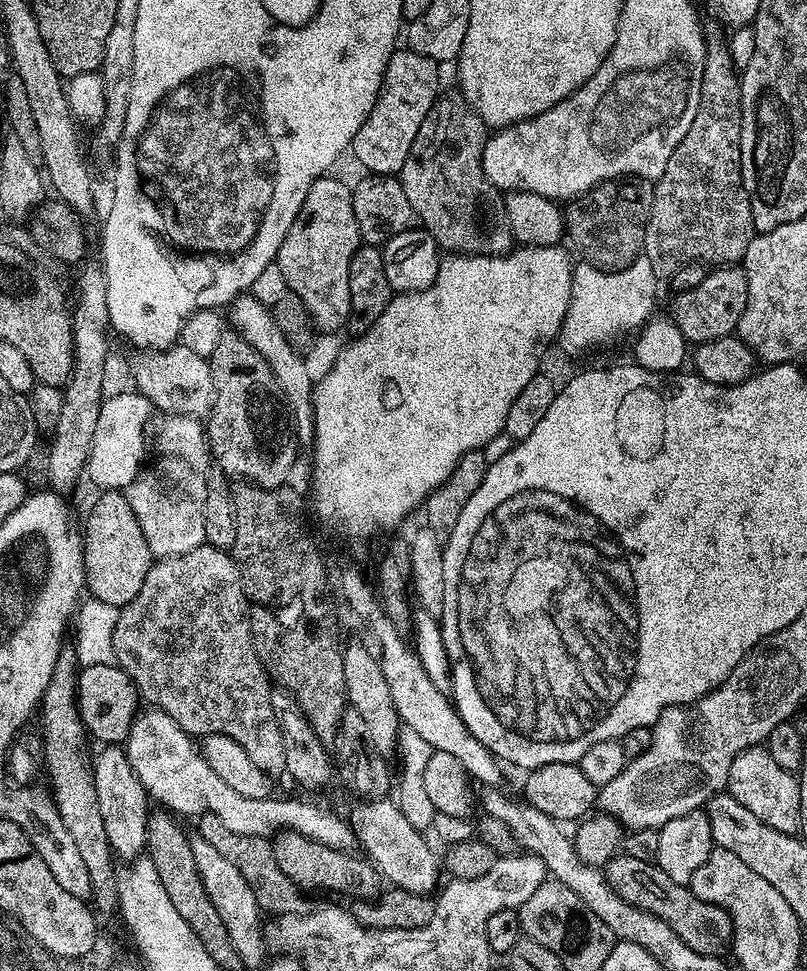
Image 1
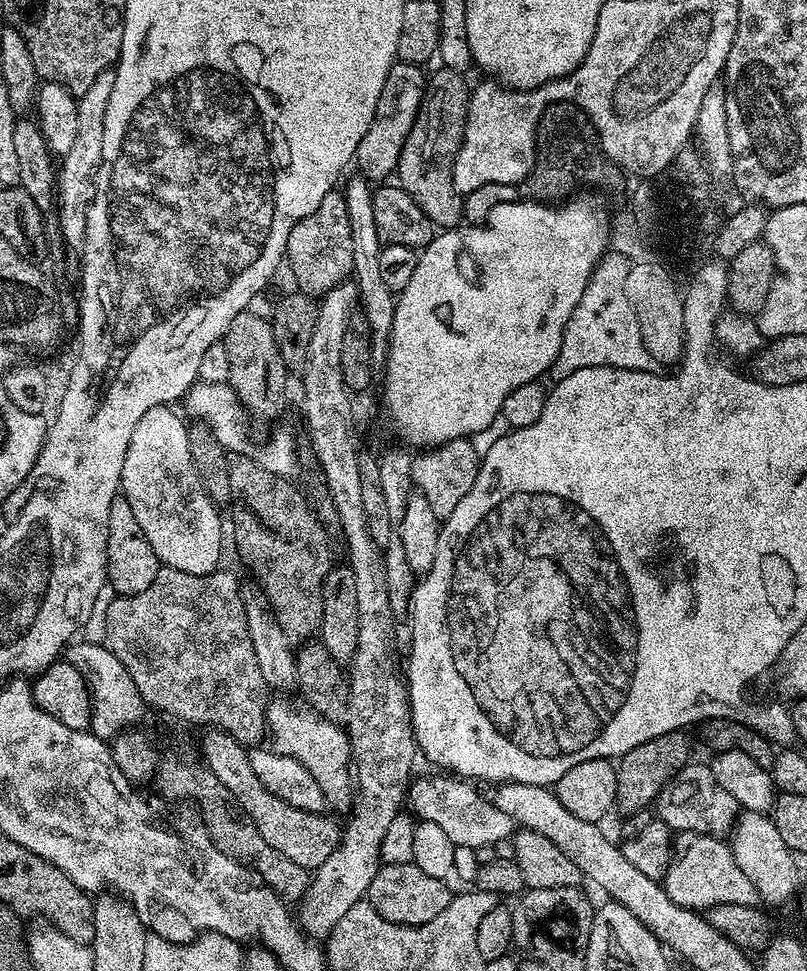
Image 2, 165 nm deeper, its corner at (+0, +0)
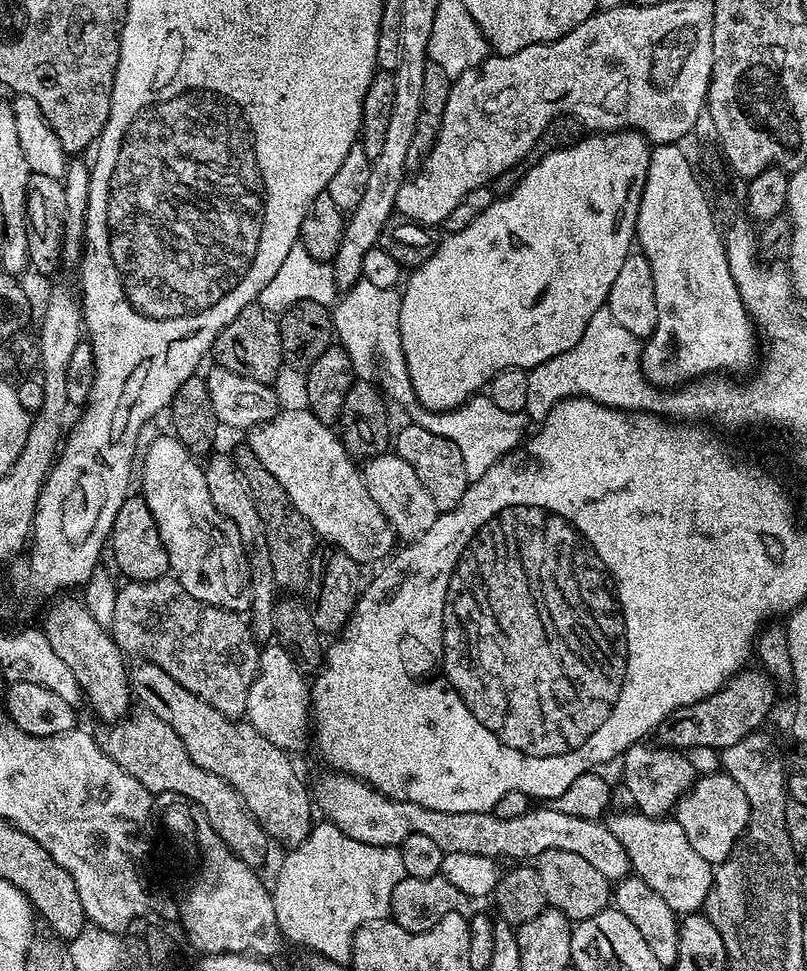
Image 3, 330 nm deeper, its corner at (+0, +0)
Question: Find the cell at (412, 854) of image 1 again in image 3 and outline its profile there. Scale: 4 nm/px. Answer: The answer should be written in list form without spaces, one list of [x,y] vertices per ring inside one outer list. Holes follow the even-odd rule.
[[[268,642],[260,648],[260,670],[256,673],[246,698],[246,720],[262,738],[285,750],[300,748],[304,735],[310,732],[310,684],[299,672],[298,661],[279,642]]]

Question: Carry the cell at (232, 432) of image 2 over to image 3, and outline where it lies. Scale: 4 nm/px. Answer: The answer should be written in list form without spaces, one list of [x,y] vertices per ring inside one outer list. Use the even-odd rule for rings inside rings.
[[[307,407],[277,411],[273,420],[251,429],[247,436],[247,447],[252,448],[258,462],[278,478],[298,514],[310,522],[321,541],[342,549],[361,566],[383,561],[393,551],[392,543],[397,543],[398,537],[368,492],[363,475],[344,449],[339,435]]]

